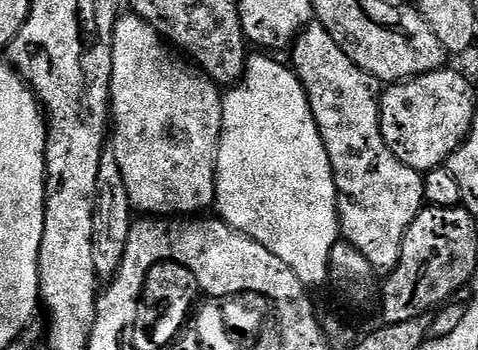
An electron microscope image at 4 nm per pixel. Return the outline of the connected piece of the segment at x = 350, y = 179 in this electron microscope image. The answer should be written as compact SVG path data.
M317 20L298 35L292 47L294 62L292 69L302 81L306 95L312 108L312 116L318 125L320 136L324 140L324 148L328 152L328 160L332 164L334 183L338 189L338 225L340 234L352 248L356 248L368 260L379 275L389 276L400 260L400 252L404 244L404 236L408 228L416 220L416 216L424 208L424 184L422 174L408 168L384 144L384 136L380 128L380 83L368 72L364 72L328 36L328 32Z

